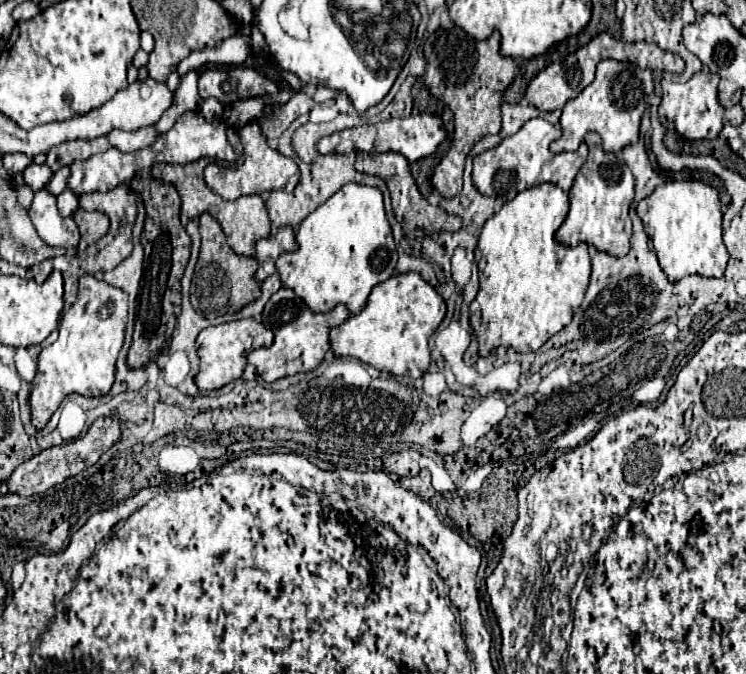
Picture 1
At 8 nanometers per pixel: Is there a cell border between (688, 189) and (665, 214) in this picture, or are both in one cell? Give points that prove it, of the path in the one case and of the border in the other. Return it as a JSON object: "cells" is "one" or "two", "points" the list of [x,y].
{"cells":"one","points":[[670,197]]}

